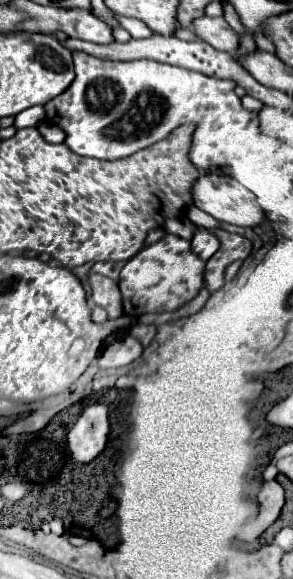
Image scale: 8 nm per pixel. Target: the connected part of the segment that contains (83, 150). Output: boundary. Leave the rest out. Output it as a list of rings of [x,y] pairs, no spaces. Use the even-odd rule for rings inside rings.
[[[72,53],[76,79],[66,93],[54,97],[44,105],[46,121],[58,125],[66,133],[66,145],[82,157],[102,161],[124,159],[144,149],[176,125],[198,125],[192,135],[190,161],[198,169],[216,169],[236,163],[238,149],[232,143],[254,143],[254,159],[262,161],[264,151],[276,141],[260,135],[258,115],[240,105],[234,93],[236,83],[230,79],[216,79],[190,71],[184,67],[158,63],[152,59],[138,61],[106,61],[86,53]]]

